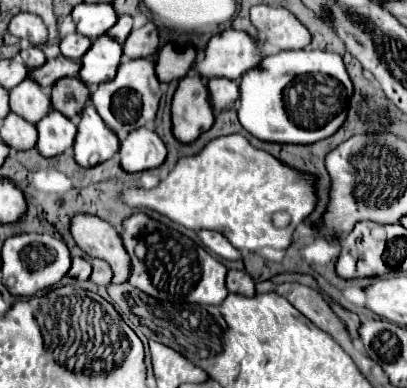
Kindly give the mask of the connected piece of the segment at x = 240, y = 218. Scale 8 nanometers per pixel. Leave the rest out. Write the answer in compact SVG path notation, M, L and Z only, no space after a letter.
M226 135L210 141L200 153L182 157L176 167L154 187L128 187L120 193L120 201L132 209L152 209L170 221L184 225L192 231L212 229L222 233L238 251L258 251L262 247L272 249L288 249L292 243L292 231L298 223L302 223L316 205L314 193L314 177L302 177L300 171L286 169L276 157L270 153L256 149L242 135Z

